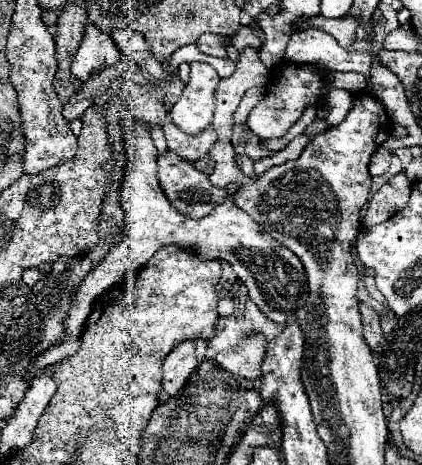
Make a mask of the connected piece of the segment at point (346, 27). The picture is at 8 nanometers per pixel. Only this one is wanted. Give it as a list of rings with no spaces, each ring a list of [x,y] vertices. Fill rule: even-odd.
[[[318,17],[318,19],[310,19],[310,23],[302,23],[304,29],[308,27],[318,27],[326,33],[330,33],[340,47],[352,51],[352,45],[356,41],[356,29],[360,25],[358,17],[342,17],[342,19],[326,19],[326,17]]]

